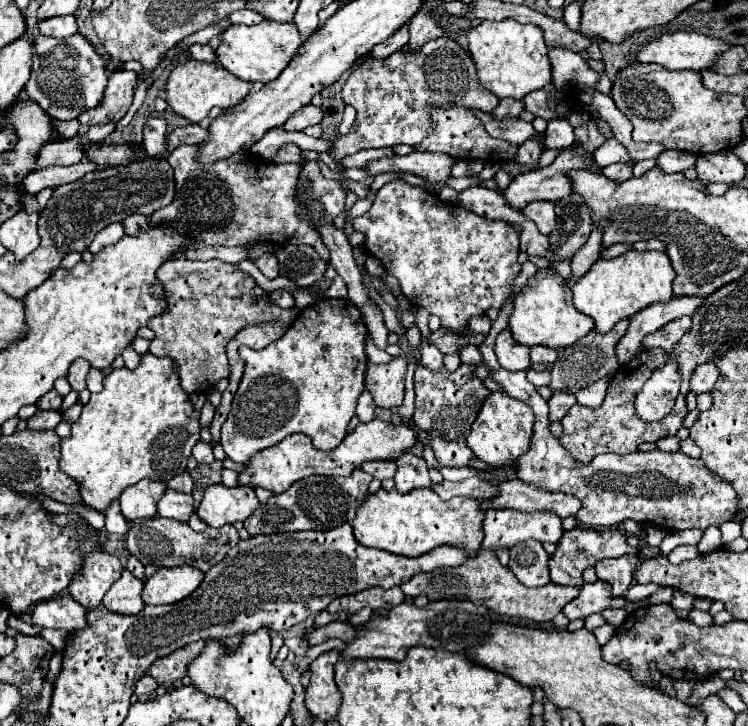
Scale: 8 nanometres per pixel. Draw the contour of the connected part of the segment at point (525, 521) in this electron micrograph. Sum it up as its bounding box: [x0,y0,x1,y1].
[481,510,563,552]

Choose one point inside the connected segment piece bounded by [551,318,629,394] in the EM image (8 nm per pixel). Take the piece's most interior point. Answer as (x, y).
(593, 357)

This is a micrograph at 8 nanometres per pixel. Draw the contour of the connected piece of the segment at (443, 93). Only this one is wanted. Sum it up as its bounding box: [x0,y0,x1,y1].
[329,38,499,162]

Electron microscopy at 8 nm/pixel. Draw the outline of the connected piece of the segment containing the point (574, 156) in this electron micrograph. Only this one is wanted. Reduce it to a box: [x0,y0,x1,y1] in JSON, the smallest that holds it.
[503,144,587,210]

